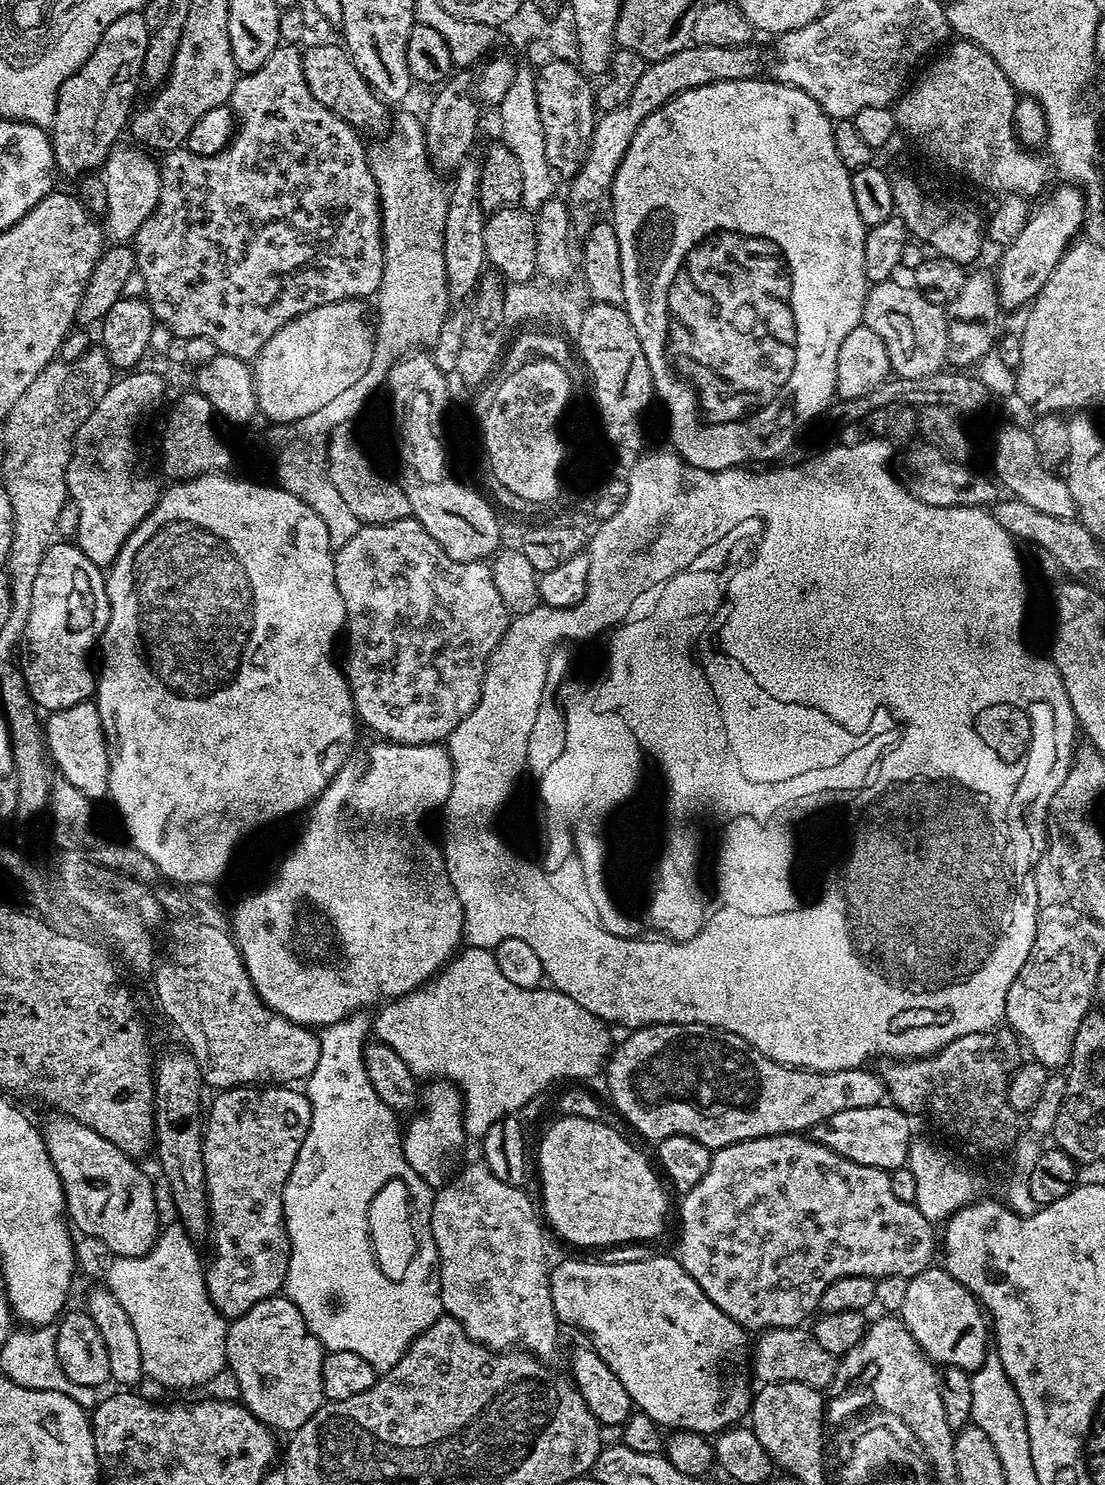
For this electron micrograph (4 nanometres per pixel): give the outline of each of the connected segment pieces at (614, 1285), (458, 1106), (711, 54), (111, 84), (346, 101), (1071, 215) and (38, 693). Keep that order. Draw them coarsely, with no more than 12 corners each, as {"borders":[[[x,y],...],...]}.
{"borders":[[[679,1259],[548,1285],[668,1430],[749,1415],[750,1340]],[[436,1078],[402,1132],[412,1172],[433,1190],[464,1156],[464,1101]],[[693,43],[651,61],[596,121],[566,195],[573,229],[609,211],[640,124],[686,90],[751,80],[753,46]],[[131,12],[62,86],[57,169],[103,169],[134,112],[149,29]],[[339,43],[303,53],[306,86],[353,128],[383,133],[389,105]],[[1064,186],[999,254],[1001,309],[1031,305],[1084,227]],[[53,543],[34,578],[24,677],[45,713],[93,699],[105,573]]]}

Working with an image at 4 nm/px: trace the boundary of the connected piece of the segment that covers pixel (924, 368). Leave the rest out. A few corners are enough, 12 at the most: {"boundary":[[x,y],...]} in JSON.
{"boundary":[[915,286],[869,287],[862,324],[889,349],[897,377],[945,367],[949,317]]}

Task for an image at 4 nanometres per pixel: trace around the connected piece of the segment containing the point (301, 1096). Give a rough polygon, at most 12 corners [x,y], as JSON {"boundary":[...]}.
{"boundary":[[303,1091],[215,1093],[204,1126],[212,1261],[226,1318],[277,1295]]}

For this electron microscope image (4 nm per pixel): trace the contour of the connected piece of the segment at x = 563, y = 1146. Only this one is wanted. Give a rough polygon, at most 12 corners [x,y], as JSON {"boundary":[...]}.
{"boundary":[[608,1122],[540,1140],[543,1215],[584,1248],[654,1239],[665,1185]]}

